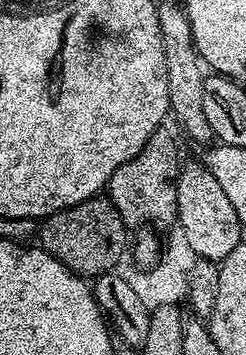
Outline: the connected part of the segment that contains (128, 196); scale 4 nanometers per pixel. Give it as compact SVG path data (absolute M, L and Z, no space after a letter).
M161 127L154 131L154 135L150 135L150 139L146 139L146 147L142 147L142 151L134 155L134 159L122 163L122 167L114 171L106 186L106 196L112 200L114 207L118 207L125 226L144 225L140 227L155 227L164 231L176 221L176 180L181 164L182 156L180 157L180 149L176 146L175 135L168 127Z

